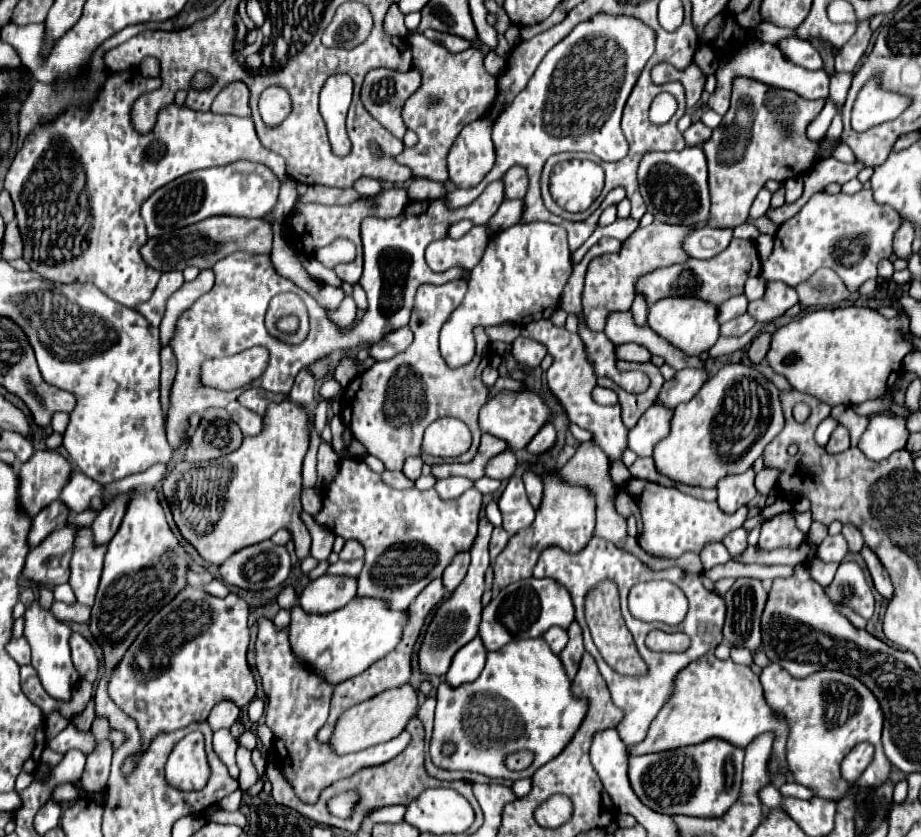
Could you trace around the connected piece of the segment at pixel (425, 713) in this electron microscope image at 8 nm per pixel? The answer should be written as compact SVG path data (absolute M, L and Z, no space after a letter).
M429 696L421 706L419 706L419 712L417 712L417 716L419 716L419 720L423 722L423 726L429 730L433 730L433 714L435 714L435 698L433 696Z

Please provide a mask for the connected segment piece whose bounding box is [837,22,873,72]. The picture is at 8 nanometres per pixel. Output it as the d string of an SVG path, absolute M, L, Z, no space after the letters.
M861 22L857 26L855 36L837 54L837 68L839 68L839 72L853 72L857 68L857 64L861 62L867 46L869 46L871 34L873 34L873 30L869 28L869 22L867 24Z

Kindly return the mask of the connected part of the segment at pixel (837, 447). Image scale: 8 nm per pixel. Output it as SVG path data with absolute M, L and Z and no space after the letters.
M837 426L835 430L833 430L833 434L831 434L831 440L829 440L829 444L825 446L825 450L829 452L829 454L841 454L843 450L847 450L849 448L849 430L845 428L845 426Z

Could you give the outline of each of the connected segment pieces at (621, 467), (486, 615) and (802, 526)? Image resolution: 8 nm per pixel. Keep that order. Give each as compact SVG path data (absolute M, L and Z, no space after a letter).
M623 462L611 466L611 478L613 478L613 482L615 482L619 488L627 488L627 484L633 480L629 468L627 468Z
M531 576L497 590L497 594L493 592L493 596L495 598L491 598L491 602L483 608L479 634L487 650L499 650L513 640L543 636L551 626L569 628L569 624L575 620L575 606L569 590L553 578L539 580Z
M789 510L791 512L791 516L795 518L795 522L797 522L797 528L799 530L803 530L805 534L809 532L809 526L811 526L811 512L797 512L797 510Z

